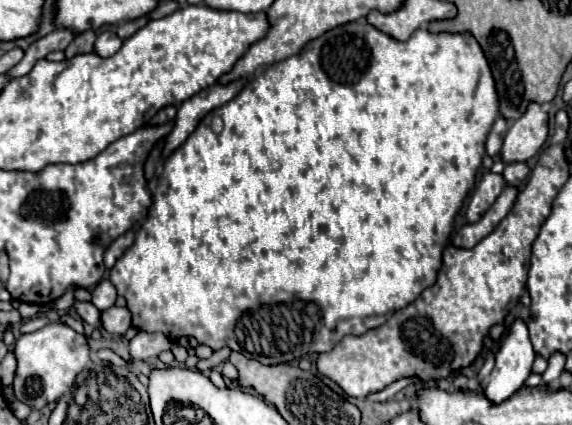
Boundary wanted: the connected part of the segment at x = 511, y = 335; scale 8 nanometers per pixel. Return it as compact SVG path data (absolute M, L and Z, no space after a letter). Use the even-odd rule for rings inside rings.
M517 318L511 322L509 332L495 354L495 368L485 380L485 396L495 404L513 396L531 374L533 360L535 352L529 340L527 324Z

